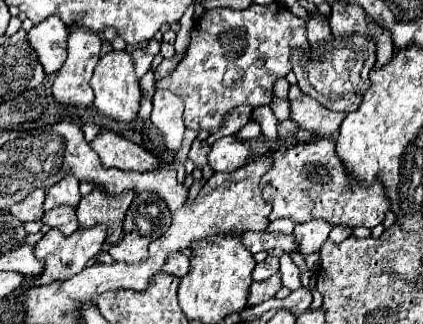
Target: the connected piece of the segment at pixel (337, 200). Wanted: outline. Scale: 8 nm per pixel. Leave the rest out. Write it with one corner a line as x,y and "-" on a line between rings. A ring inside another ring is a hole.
319,139
313,143
295,145
287,151
277,151
273,169
261,179
263,195
273,205
269,215
271,221
289,217
295,223
305,223
311,219
325,219
331,225
349,227
375,227
385,221
389,207
389,197
385,195
383,183
363,185
361,181
351,181
345,165
335,153
335,141

